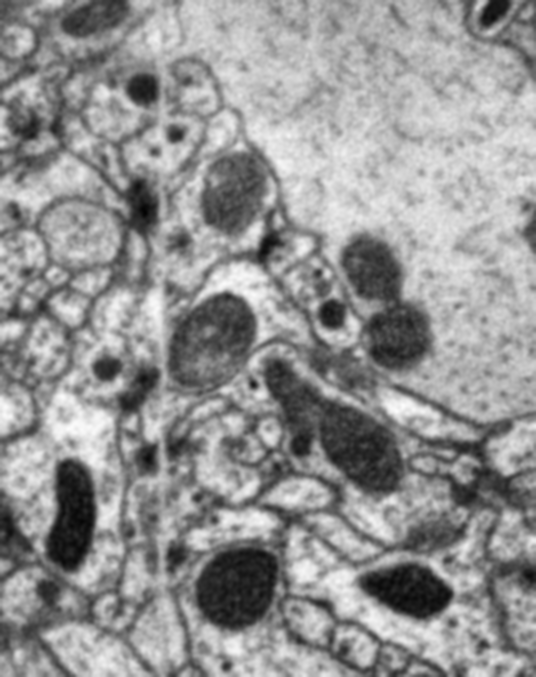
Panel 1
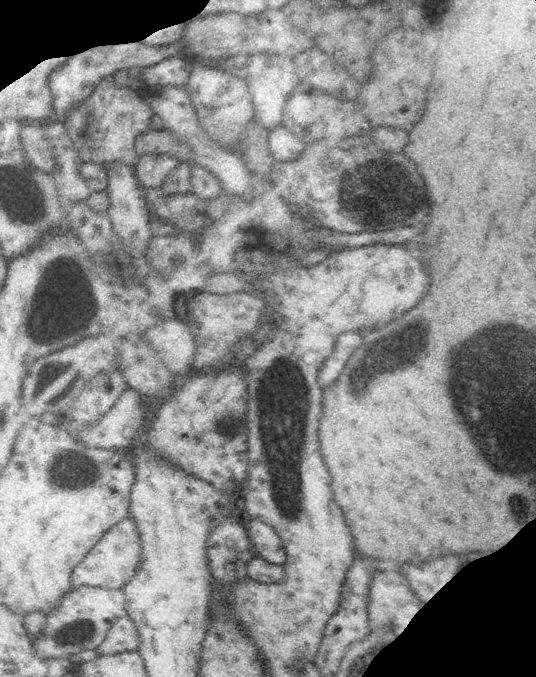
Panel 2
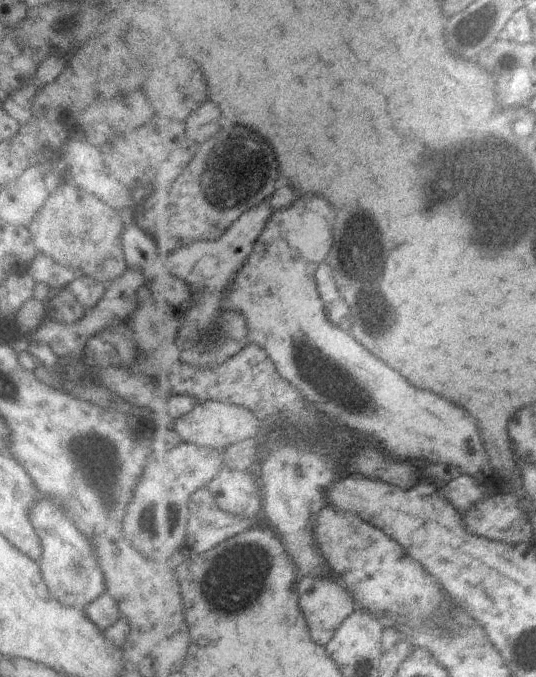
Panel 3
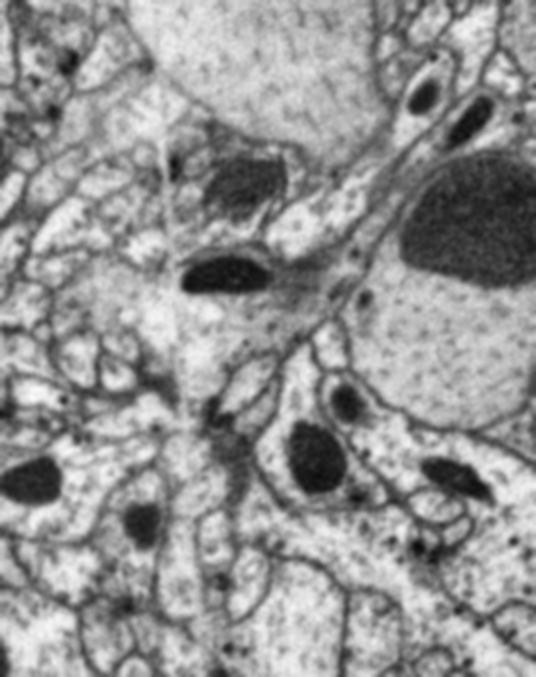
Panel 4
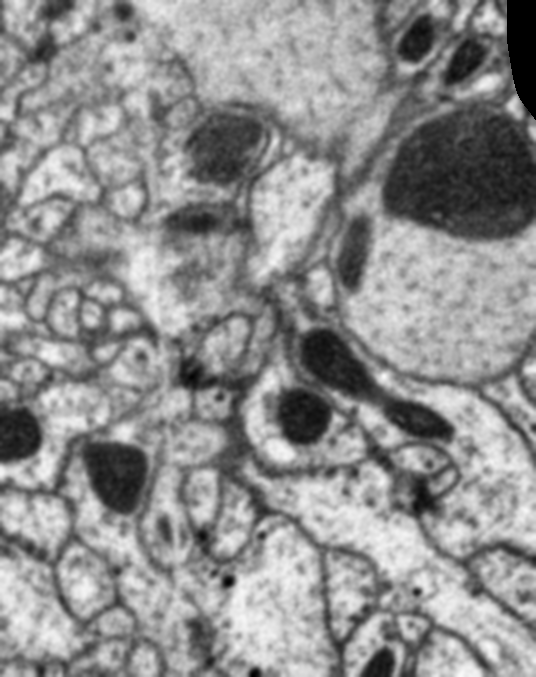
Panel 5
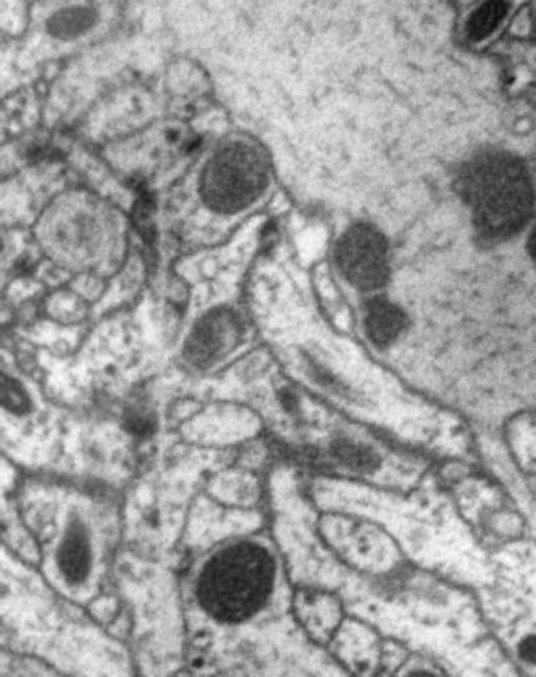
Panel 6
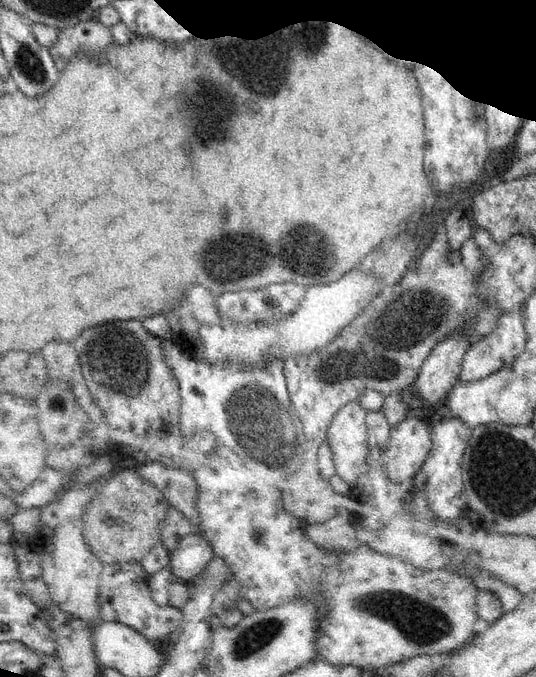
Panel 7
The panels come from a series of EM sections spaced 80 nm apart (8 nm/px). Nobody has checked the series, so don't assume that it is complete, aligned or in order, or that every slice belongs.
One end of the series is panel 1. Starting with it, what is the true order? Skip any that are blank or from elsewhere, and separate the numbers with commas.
1, 7, 6, 3, 2, 5, 4

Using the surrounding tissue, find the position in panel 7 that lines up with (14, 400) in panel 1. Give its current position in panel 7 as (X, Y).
(263, 633)

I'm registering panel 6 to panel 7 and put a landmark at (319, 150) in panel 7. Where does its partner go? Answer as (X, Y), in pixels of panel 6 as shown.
(493, 314)

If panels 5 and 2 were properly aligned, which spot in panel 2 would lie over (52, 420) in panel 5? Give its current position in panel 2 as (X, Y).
(65, 223)

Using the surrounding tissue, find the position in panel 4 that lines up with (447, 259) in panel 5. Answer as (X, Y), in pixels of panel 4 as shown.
(465, 306)

